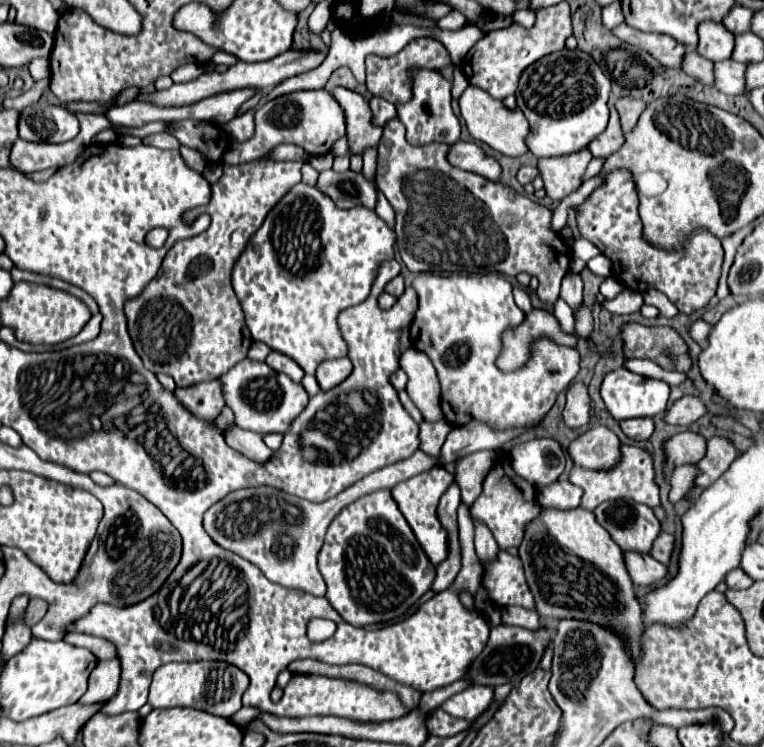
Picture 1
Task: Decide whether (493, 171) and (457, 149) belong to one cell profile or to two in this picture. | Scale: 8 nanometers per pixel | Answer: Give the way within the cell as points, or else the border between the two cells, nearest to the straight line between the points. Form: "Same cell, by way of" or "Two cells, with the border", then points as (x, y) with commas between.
Same cell, by way of (482, 166), (473, 153)

